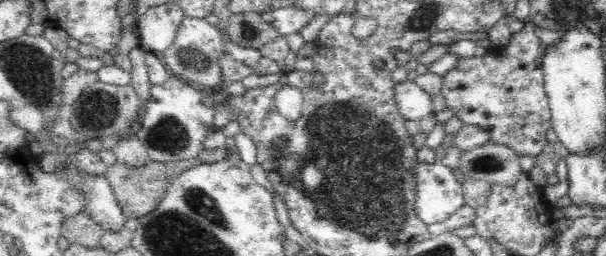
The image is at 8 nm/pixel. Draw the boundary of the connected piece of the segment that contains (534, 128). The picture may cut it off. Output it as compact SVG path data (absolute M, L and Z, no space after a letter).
M533 22L524 24L523 29L511 35L509 43L501 49L499 57L462 57L455 67L442 76L440 94L445 98L446 108L463 122L463 126L477 126L491 135L491 143L505 145L517 156L537 156L547 145L546 133L552 128L550 105L544 88L542 70L543 53L546 45L535 35Z

